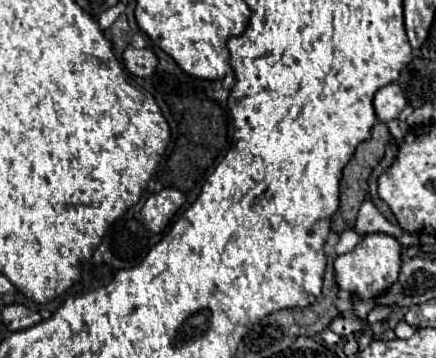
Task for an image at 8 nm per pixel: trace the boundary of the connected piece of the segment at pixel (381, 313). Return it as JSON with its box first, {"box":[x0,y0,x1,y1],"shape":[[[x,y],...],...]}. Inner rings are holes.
{"box":[368,305,392,323],"shape":[[[376,305],[370,313],[368,313],[368,321],[376,323],[376,321],[384,321],[388,317],[388,313],[392,311],[390,305]]]}

